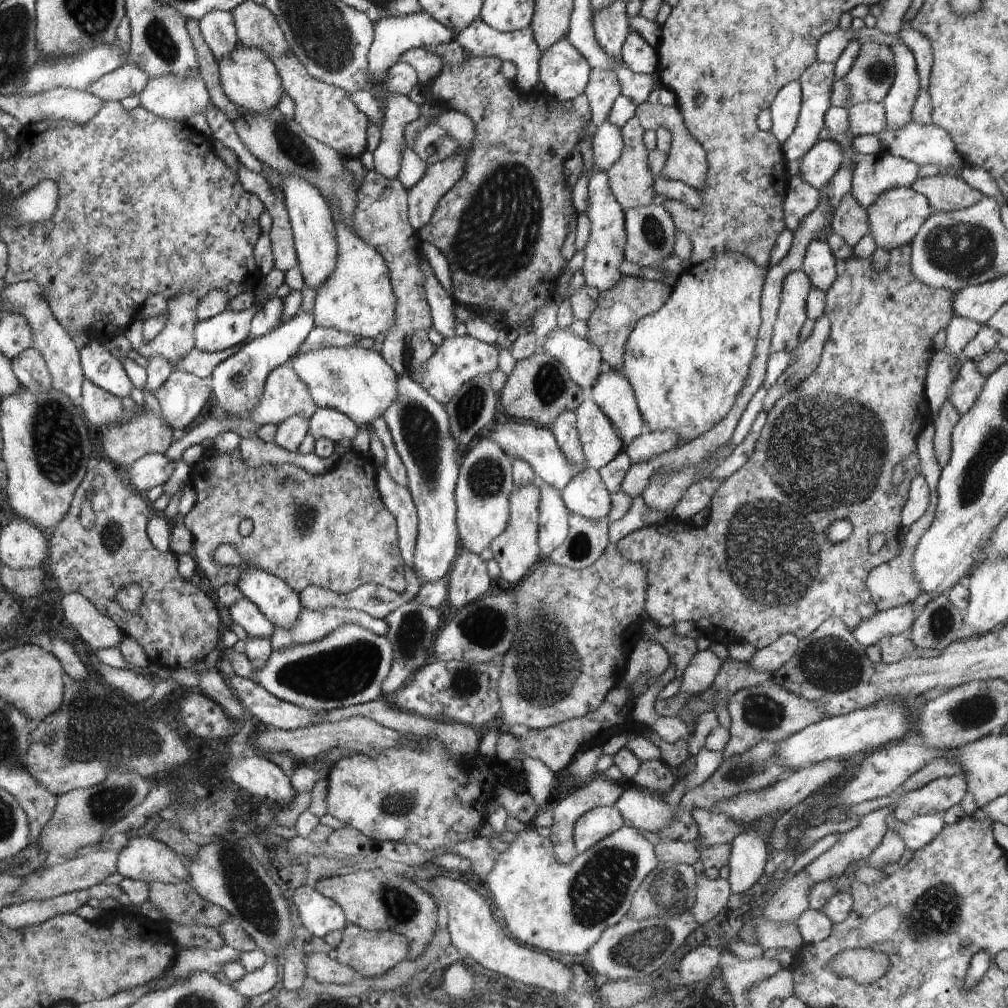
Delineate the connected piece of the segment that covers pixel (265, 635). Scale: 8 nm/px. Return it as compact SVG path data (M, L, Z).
M246 597L231 606L230 618L238 626L242 626L250 637L268 640L273 637L275 626Z

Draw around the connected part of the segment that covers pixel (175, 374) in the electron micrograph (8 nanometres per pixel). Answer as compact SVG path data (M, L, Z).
M174 369L155 396L167 424L172 429L186 430L204 410L212 391L209 381Z

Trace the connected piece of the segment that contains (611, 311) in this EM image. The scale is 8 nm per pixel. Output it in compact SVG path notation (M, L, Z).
M622 275L619 283L612 290L599 294L596 308L587 320L589 329L586 338L600 349L601 357L612 369L621 372L624 364L625 344L632 329L641 318L658 312L664 306L670 298L671 290L672 288L662 281Z

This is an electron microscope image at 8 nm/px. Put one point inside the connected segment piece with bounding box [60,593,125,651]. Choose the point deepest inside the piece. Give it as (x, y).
(97, 630)

